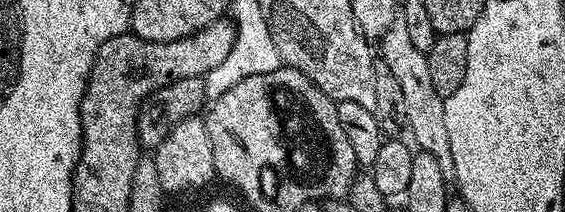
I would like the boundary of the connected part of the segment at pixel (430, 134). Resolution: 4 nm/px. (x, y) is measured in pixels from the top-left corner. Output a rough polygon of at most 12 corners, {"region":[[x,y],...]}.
{"region":[[392,22],[380,56],[404,92],[414,144],[455,180],[444,98],[408,28]]}

